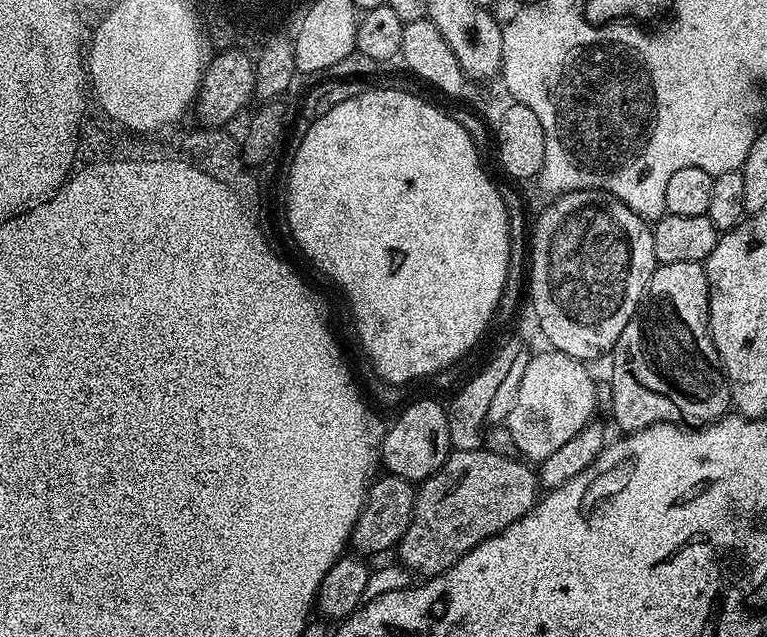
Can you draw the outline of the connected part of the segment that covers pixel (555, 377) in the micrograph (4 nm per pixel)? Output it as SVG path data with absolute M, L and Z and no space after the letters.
M547 351L537 356L535 353L529 359L518 386L516 405L510 410L506 421L506 429L516 443L515 451L528 462L550 458L554 450L566 446L566 442L570 442L578 430L590 423L592 411L596 408L596 384L584 369L587 367L566 354Z

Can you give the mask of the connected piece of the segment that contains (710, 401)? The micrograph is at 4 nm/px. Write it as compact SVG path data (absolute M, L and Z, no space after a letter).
M670 262L660 264L654 269L648 289L644 291L644 298L640 301L636 313L630 318L630 322L626 322L626 330L622 330L618 342L612 347L610 359L612 359L612 416L616 419L617 426L621 428L619 430L621 433L637 432L640 428L648 428L652 424L679 424L686 428L698 429L729 415L732 389L728 387L728 378L720 366L720 355L708 329L708 279L704 273L703 263Z

